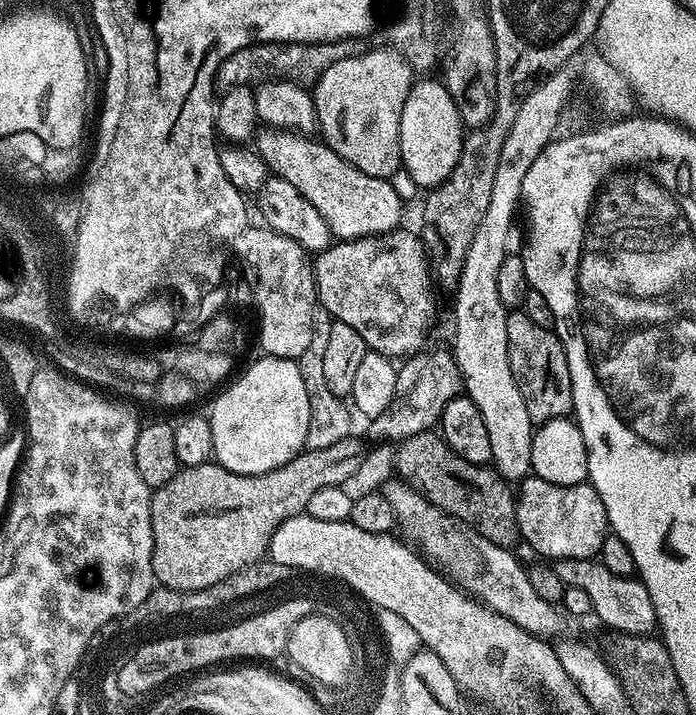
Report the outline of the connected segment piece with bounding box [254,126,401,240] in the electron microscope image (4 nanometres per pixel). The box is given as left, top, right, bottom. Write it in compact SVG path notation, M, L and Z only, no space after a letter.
M261 127L255 133L254 151L266 162L269 173L280 176L330 226L333 237L340 240L360 240L364 236L380 236L383 232L394 232L400 224L400 196L391 179L362 174L350 162L346 162L327 142L320 144L308 134L293 132L287 128Z

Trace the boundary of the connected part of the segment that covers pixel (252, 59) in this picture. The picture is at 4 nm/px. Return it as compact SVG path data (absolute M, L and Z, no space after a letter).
M339 40L333 44L250 44L247 48L230 54L226 61L222 61L220 67L215 69L214 80L221 89L238 86L239 84L255 85L257 82L271 82L273 80L288 80L291 84L297 84L299 88L311 89L319 85L322 74L330 70L338 62L346 58L364 55L366 48L363 43L355 40Z

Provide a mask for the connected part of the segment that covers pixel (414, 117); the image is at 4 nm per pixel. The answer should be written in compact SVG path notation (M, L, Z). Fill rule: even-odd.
M417 79L412 85L410 94L406 98L406 106L402 106L402 122L400 123L400 158L403 171L416 184L421 184L424 190L431 190L443 182L454 170L464 145L466 125L458 114L458 106L454 98L444 89L443 83L436 80Z

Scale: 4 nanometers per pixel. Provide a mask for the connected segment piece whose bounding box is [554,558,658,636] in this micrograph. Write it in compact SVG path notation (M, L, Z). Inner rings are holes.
M596 558L557 560L554 567L558 578L562 578L565 588L586 590L586 595L590 597L592 603L595 619L600 619L605 624L605 629L635 636L647 636L657 631L654 602L650 602L650 594L639 578L610 574L610 570L606 570L606 566Z

